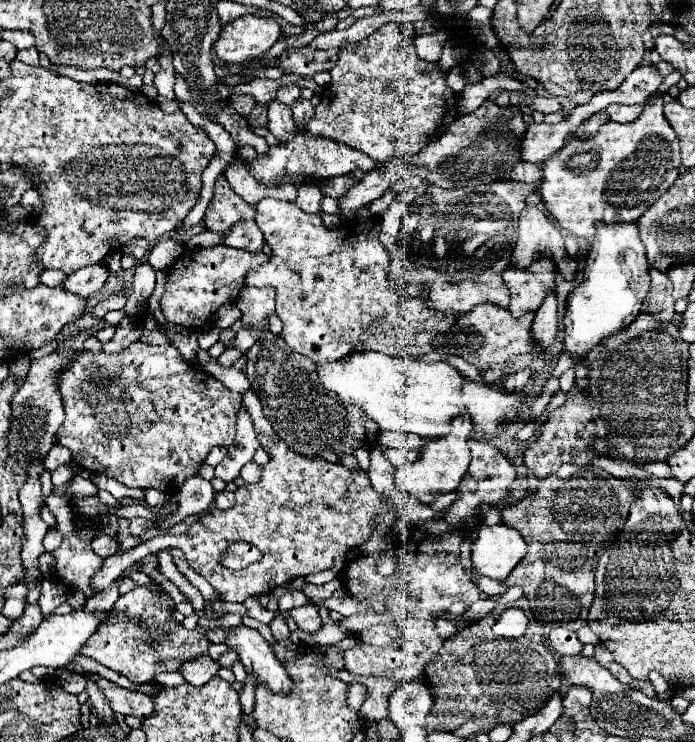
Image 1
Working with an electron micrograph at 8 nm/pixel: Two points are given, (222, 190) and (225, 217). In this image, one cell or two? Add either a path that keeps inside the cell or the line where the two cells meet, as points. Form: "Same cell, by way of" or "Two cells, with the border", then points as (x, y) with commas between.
Same cell, by way of (225, 202)

